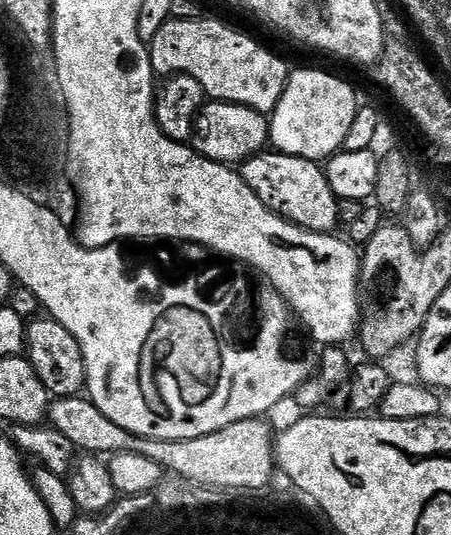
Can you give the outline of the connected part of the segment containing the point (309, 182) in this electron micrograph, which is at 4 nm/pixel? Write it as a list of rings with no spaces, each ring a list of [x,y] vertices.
[[[267,149],[242,164],[241,174],[249,189],[253,189],[266,207],[282,219],[322,235],[340,226],[337,200],[331,194],[326,170],[316,160],[281,155],[274,149]]]

